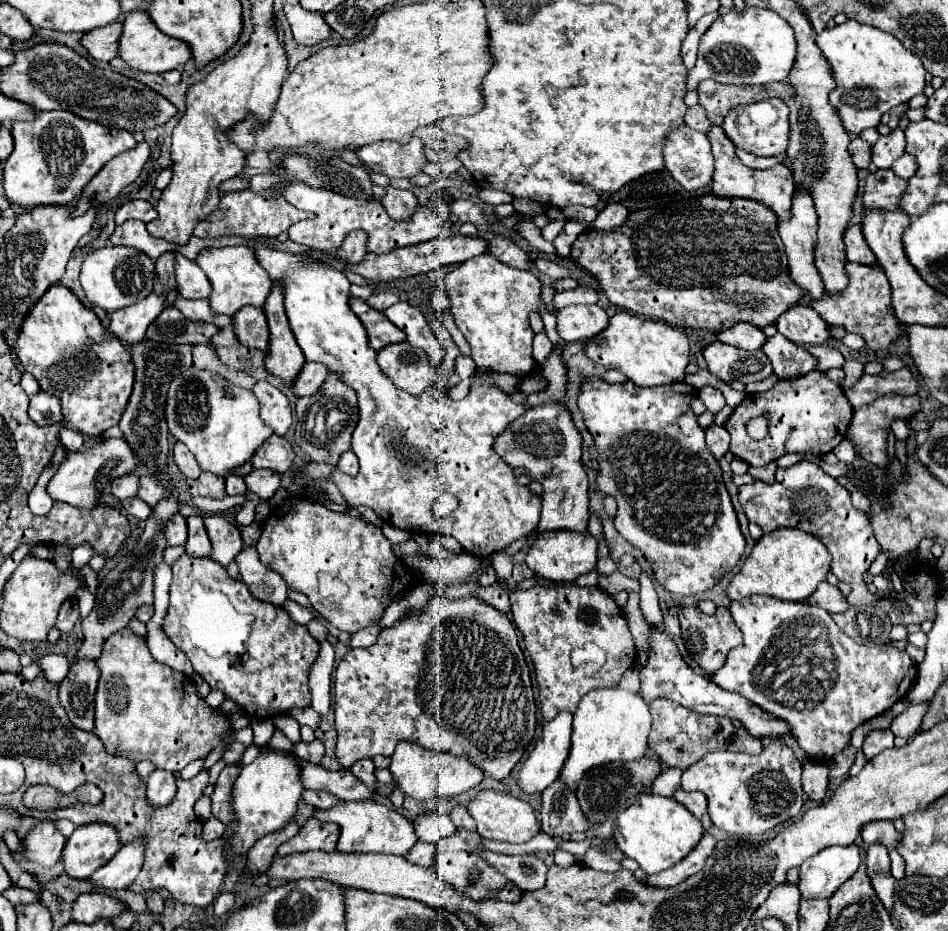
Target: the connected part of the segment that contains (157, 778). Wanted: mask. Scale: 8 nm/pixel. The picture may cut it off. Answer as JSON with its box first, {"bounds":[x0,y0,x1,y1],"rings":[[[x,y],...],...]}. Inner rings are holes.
{"bounds":[146,769,176,807],"rings":[[[156,769],[148,779],[146,779],[146,785],[148,785],[148,801],[158,807],[158,805],[168,805],[174,795],[176,795],[176,779],[170,771],[160,771]]]}

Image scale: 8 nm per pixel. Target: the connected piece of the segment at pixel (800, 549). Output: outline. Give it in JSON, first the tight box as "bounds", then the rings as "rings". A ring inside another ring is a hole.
{"bounds":[726,529,830,601],"rings":[[[778,529],[760,537],[726,591],[730,601],[740,601],[752,595],[766,595],[782,601],[806,601],[816,591],[818,583],[826,579],[828,571],[830,553],[820,539],[804,531],[798,533],[796,529]]]}

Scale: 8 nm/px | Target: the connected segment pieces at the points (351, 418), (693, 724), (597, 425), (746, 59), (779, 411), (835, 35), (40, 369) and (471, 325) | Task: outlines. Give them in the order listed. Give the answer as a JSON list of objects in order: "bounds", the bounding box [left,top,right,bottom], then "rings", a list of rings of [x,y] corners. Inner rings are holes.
[{"bounds":[294,373,358,465],"rings":[[[330,373],[324,385],[314,395],[298,397],[294,439],[300,445],[300,449],[308,455],[308,459],[326,465],[338,465],[340,455],[350,449],[350,437],[356,425],[356,417],[358,417],[356,391],[350,385],[342,383],[338,373]]]},{"bounds":[648,699,762,771],"rings":[[[654,699],[650,703],[650,711],[652,711],[652,731],[648,735],[648,747],[668,767],[678,767],[684,771],[686,767],[702,759],[706,751],[738,751],[748,755],[756,755],[758,751],[762,751],[760,739],[752,737],[746,729],[736,729],[728,717],[696,713],[666,699]]]},{"bounds":[578,377,744,595],"rings":[[[586,377],[580,385],[580,395],[578,395],[578,409],[582,413],[582,419],[586,423],[586,429],[590,431],[590,435],[594,437],[594,445],[598,451],[598,479],[596,479],[596,491],[604,497],[614,497],[618,503],[618,513],[614,519],[614,527],[616,531],[636,549],[640,549],[646,557],[646,561],[650,563],[656,581],[670,593],[674,595],[696,595],[696,593],[704,593],[708,589],[712,589],[726,573],[730,573],[736,563],[740,561],[742,553],[744,553],[744,535],[738,527],[738,519],[736,519],[736,511],[732,507],[730,495],[726,491],[726,485],[722,481],[722,471],[720,465],[716,461],[716,457],[708,451],[706,441],[704,441],[704,429],[698,425],[696,415],[690,409],[690,401],[696,397],[696,389],[686,385],[686,383],[672,383],[672,385],[660,385],[660,387],[638,387],[634,383],[608,383],[602,377]]]},{"bounds":[688,5,796,89],"rings":[[[746,5],[742,11],[732,9],[726,15],[720,15],[702,35],[698,47],[698,61],[694,69],[688,73],[688,89],[696,89],[696,83],[702,79],[714,79],[726,85],[766,85],[772,81],[784,81],[792,69],[794,55],[796,55],[794,31],[776,11],[750,5]]]},{"bounds":[724,371,852,467],"rings":[[[812,371],[810,375],[802,375],[796,379],[780,379],[776,387],[766,393],[746,395],[744,401],[732,411],[724,427],[730,433],[730,451],[734,453],[734,457],[746,461],[748,465],[762,467],[786,453],[810,451],[818,457],[830,453],[846,437],[850,421],[852,407],[846,401],[842,387],[830,381],[826,373]],[[758,415],[770,417],[768,437],[762,441],[754,441],[746,433],[746,423]]]},{"bounds":[816,21,924,135],"rings":[[[852,21],[852,25],[844,23],[824,30],[817,35],[816,44],[836,81],[836,87],[830,91],[830,105],[836,109],[844,129],[852,135],[868,127],[878,127],[886,111],[900,103],[908,103],[914,95],[924,91],[924,65],[890,33]]]},{"bounds":[14,283,134,435],"rings":[[[60,283],[48,287],[48,291],[30,307],[18,331],[14,351],[18,353],[24,371],[28,371],[34,379],[38,379],[40,389],[60,399],[64,419],[72,423],[76,431],[86,435],[100,435],[108,427],[118,425],[126,409],[128,397],[132,393],[132,383],[134,383],[132,357],[128,349],[114,335],[104,331],[96,313],[86,305],[82,305],[82,301],[74,297],[74,293],[68,287]]]},{"bounds":[436,253,540,377],"rings":[[[490,253],[464,261],[436,285],[442,285],[452,301],[452,313],[458,329],[472,347],[472,359],[480,375],[510,373],[524,377],[532,373],[536,361],[532,357],[534,331],[528,315],[540,305],[540,279],[534,273],[506,267]]]}]

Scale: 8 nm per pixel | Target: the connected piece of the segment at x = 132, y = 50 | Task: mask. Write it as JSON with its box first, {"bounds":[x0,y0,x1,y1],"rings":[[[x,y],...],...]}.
{"bounds":[120,11,192,73],"rings":[[[132,11],[124,19],[124,31],[120,39],[120,57],[132,69],[146,71],[146,73],[164,73],[164,71],[182,67],[192,57],[192,49],[186,47],[186,43],[180,39],[164,35],[144,11]]]}

